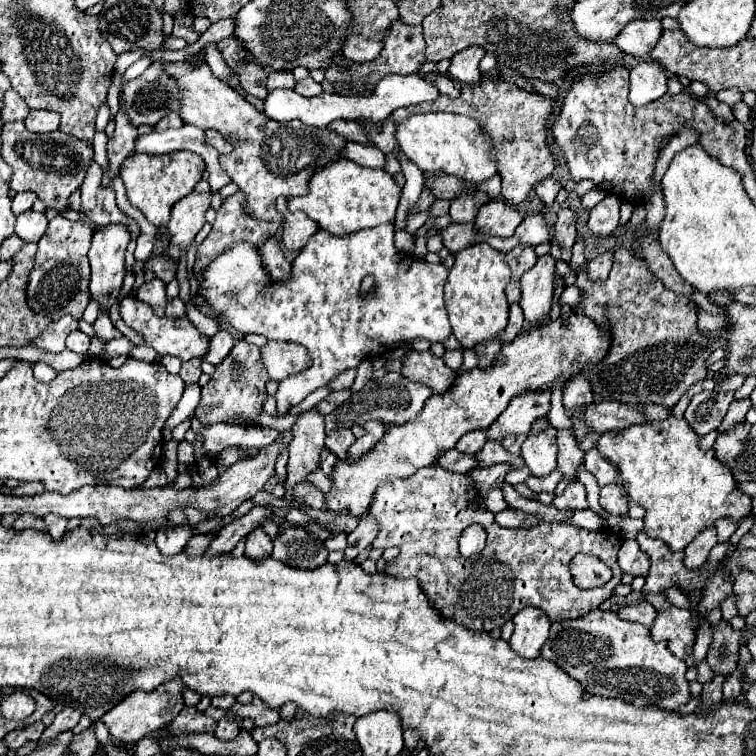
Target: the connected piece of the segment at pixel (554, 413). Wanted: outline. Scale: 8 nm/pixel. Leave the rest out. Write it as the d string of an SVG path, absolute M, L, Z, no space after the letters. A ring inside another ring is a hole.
M559 379L559 381L555 381L555 385L553 385L553 391L551 391L551 411L549 411L549 423L553 425L553 427L565 427L565 429L571 429L571 425L569 425L569 415L565 413L565 407L563 407L563 401L561 401L561 397L563 397L563 387L565 387L565 383Z

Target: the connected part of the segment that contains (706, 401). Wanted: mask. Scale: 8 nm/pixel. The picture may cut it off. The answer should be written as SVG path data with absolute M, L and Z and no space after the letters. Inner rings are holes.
M701 391L691 397L691 403L685 411L685 421L701 437L719 427L731 401L733 401L733 393Z

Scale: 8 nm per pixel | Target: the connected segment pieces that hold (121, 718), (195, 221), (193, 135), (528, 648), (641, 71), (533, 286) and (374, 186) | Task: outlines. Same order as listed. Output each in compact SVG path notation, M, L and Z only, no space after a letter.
M169 681L159 685L155 691L135 691L133 695L127 695L117 707L113 707L109 713L105 713L101 717L101 721L107 725L109 733L113 739L117 741L129 741L129 743L137 743L139 739L163 729L165 725L169 725L173 721L175 715L179 715L179 711L185 707L183 703L183 681Z
M193 191L173 205L171 221L167 225L171 243L189 247L189 243L205 225L205 211L211 207L211 199L213 199L213 191L207 193Z
M183 125L179 129L165 129L165 131L151 131L140 135L136 142L135 154L165 155L179 149L189 149L199 153L205 159L207 171L209 171L209 185L213 191L223 189L229 181L229 175L219 165L219 153L205 143L203 129L195 125Z
M525 607L513 617L513 623L515 623L515 631L509 641L511 649L527 659L539 657L551 627L547 613L543 613L537 607Z
M641 61L631 69L629 101L633 105L647 105L667 93L667 77L659 63Z
M543 255L537 259L533 269L521 277L521 299L519 305L525 313L525 319L539 327L549 319L553 303L553 277L555 277L555 259Z
M343 159L335 161L333 165L327 165L325 169L321 169L321 173L315 173L309 195L289 199L289 209L301 209L307 213L307 217L317 221L321 229L333 231L339 237L347 237L361 229L393 223L399 199L401 187L397 185L393 175L389 175L383 169L377 171Z

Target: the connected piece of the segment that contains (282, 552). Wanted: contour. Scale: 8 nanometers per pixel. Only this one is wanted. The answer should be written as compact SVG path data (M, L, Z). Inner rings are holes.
M283 523L279 535L273 539L273 559L279 559L291 567L315 569L327 561L329 551L321 539L303 527Z

